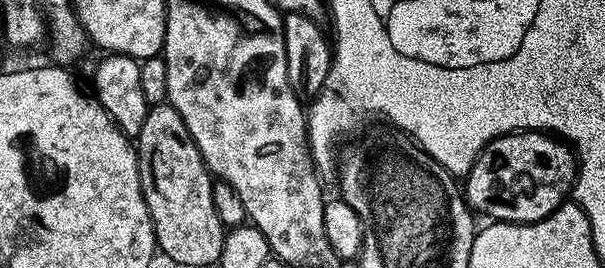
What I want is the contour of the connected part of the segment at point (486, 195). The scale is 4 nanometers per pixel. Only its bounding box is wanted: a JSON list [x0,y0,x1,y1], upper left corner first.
[465,130,576,224]

